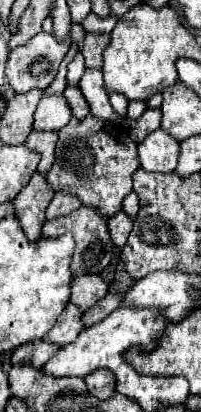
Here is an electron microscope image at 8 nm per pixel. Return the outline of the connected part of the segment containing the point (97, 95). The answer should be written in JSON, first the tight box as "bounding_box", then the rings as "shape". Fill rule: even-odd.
{"bounding_box":[79,69,125,125],"shape":[[[85,69],[83,77],[79,81],[79,87],[91,107],[91,115],[97,115],[97,119],[105,119],[111,121],[115,125],[121,125],[125,119],[121,115],[117,115],[109,103],[109,93],[105,89],[103,83],[103,73],[101,71],[93,71],[93,69]]]}

